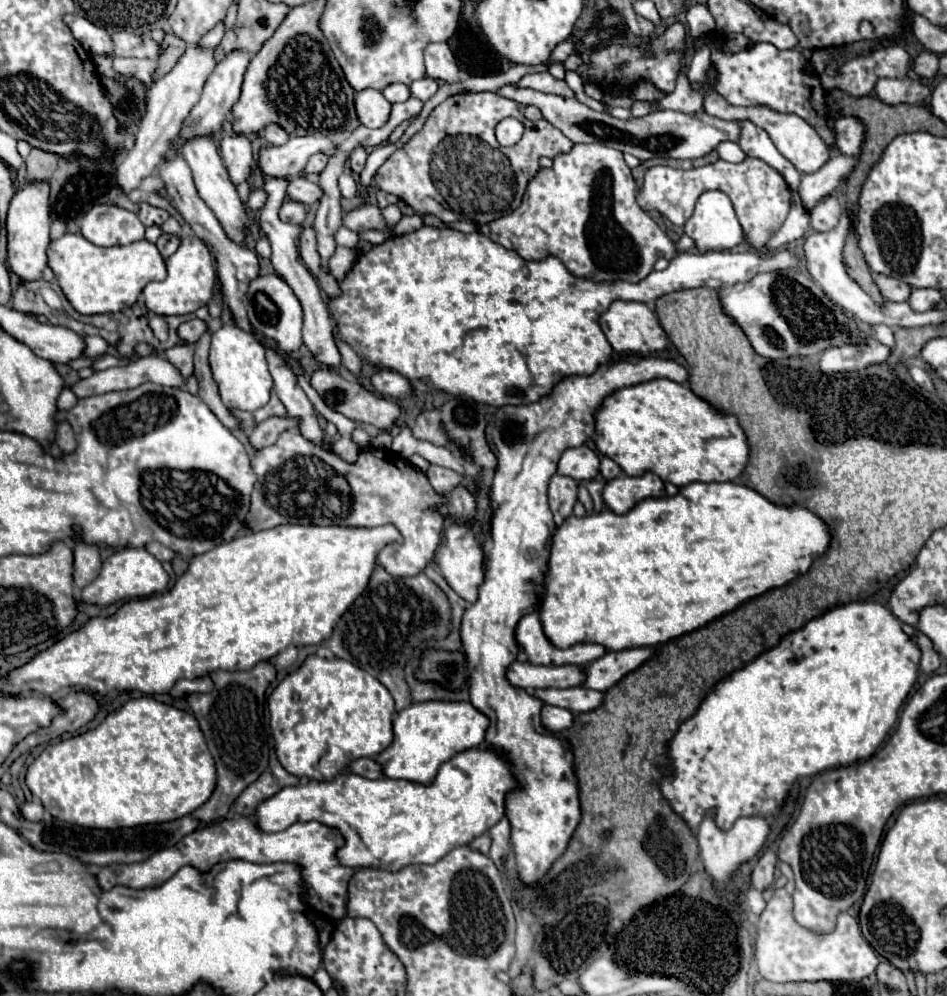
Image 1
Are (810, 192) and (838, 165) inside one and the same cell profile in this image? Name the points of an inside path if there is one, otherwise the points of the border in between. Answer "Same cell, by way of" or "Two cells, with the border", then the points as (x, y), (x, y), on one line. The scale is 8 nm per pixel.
Same cell, by way of (822, 187)

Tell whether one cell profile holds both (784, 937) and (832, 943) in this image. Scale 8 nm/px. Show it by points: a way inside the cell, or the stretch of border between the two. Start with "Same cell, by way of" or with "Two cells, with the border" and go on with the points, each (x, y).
Same cell, by way of (805, 946)

